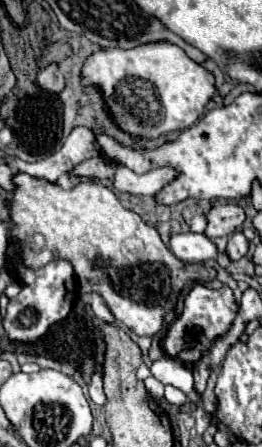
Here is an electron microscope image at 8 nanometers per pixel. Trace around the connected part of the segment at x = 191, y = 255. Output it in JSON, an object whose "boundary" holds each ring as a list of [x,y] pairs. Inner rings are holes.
{"boundary":[[[193,232],[171,234],[169,236],[169,248],[183,262],[201,264],[205,260],[217,260],[219,266],[229,266],[227,254],[217,252],[217,246],[205,234],[193,234]]]}

